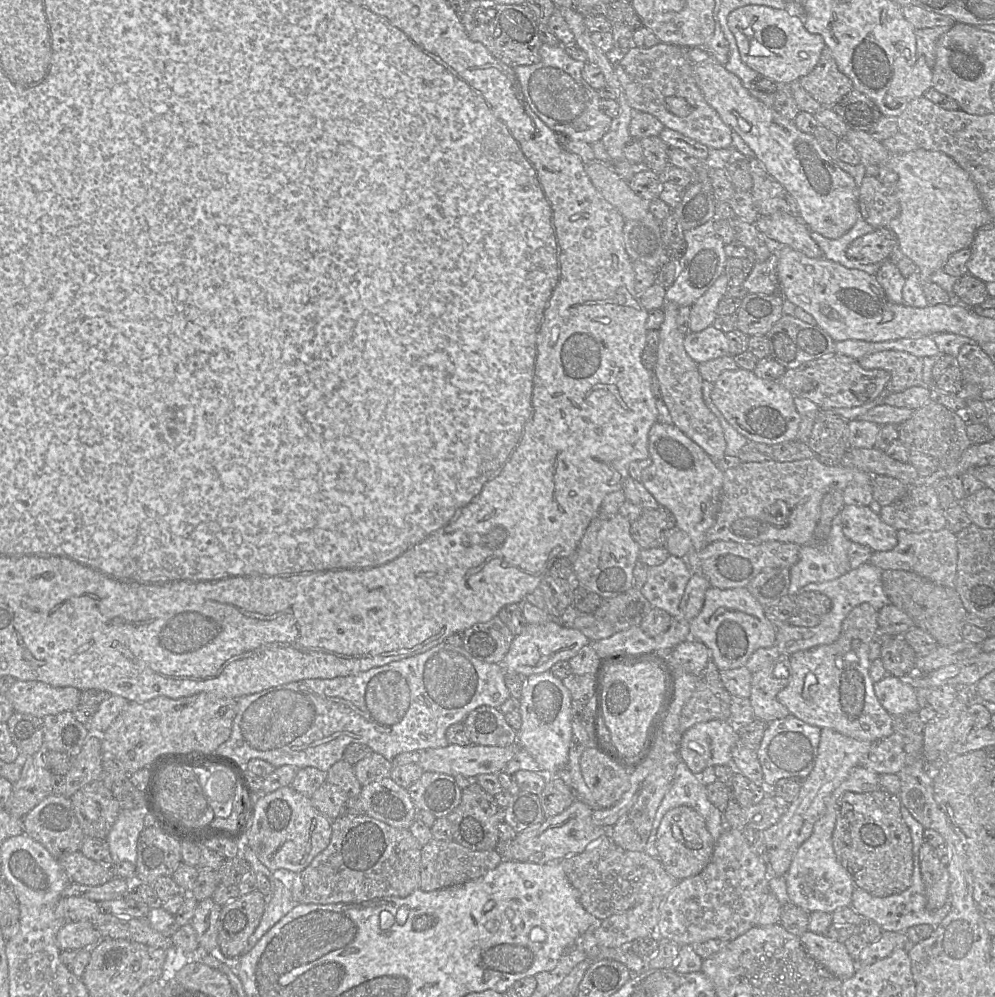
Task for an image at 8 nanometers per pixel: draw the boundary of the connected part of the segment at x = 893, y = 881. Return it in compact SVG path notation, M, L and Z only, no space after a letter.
M883 789L872 792L845 792L833 831L833 848L837 860L850 875L854 887L872 896L900 894L910 887L913 874L911 833L900 812L898 795Z

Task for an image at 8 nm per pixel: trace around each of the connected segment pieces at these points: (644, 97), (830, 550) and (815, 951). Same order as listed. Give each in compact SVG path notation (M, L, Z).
M659 42L650 48L631 48L614 70L632 109L652 114L665 127L708 148L729 148L732 146L732 128L707 103L695 79L695 65L710 55L705 47L682 47Z
M839 513L823 542L812 540L801 546L799 560L790 568L788 594L795 596L807 584L834 580L850 571L848 549L851 543L843 534Z
M808 930L799 938L808 954L840 980L844 981L856 972L857 963L841 940L829 940L823 934Z

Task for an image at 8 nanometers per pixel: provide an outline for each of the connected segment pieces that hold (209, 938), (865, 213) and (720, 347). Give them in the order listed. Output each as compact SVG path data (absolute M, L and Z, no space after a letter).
M206 898L199 901L195 909L191 924L196 932L199 947L206 952L218 952L217 921L221 906L213 899Z
M866 175L858 191L862 218L874 228L887 227L900 213L895 185L885 185L877 177Z
M712 325L700 332L688 332L684 338L684 348L697 364L729 355L726 333Z

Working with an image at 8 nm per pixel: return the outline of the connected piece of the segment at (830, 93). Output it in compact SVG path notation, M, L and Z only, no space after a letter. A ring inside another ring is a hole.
M827 46L816 67L801 77L799 83L822 106L833 106L854 88L852 81L839 70Z

